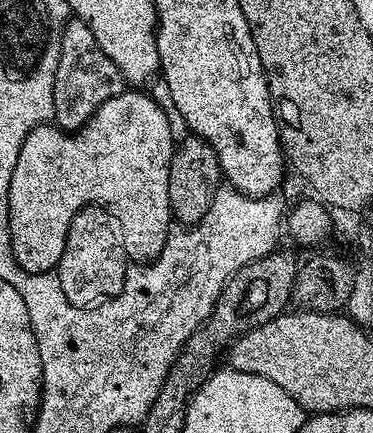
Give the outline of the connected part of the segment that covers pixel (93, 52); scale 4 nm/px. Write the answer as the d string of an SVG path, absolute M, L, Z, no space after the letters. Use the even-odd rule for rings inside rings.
M71 17L60 36L60 64L56 64L54 77L54 117L59 130L73 132L78 130L104 100L112 100L112 96L122 93L124 79L120 68L108 60L104 48L96 44L96 36L92 36L92 28L84 20Z

